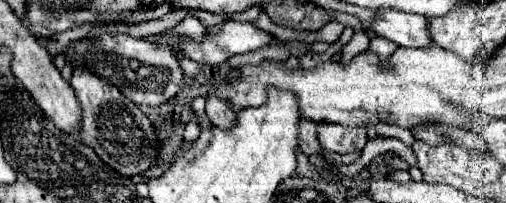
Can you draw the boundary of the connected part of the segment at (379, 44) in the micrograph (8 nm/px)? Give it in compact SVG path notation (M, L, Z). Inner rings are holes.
M375 36L375 38L371 38L369 50L371 50L371 52L375 52L375 54L381 58L381 62L385 64L385 62L387 62L387 58L393 54L393 50L397 50L397 44L395 44L395 42L391 42L391 40L387 40L387 38Z

